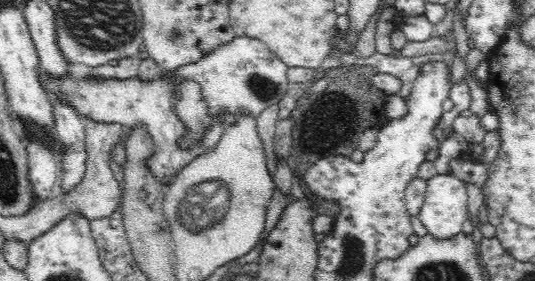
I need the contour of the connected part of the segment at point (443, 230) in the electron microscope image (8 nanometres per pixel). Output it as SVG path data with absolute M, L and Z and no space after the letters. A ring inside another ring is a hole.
M449 173L428 176L417 217L427 231L436 236L451 236L468 220L464 182Z

